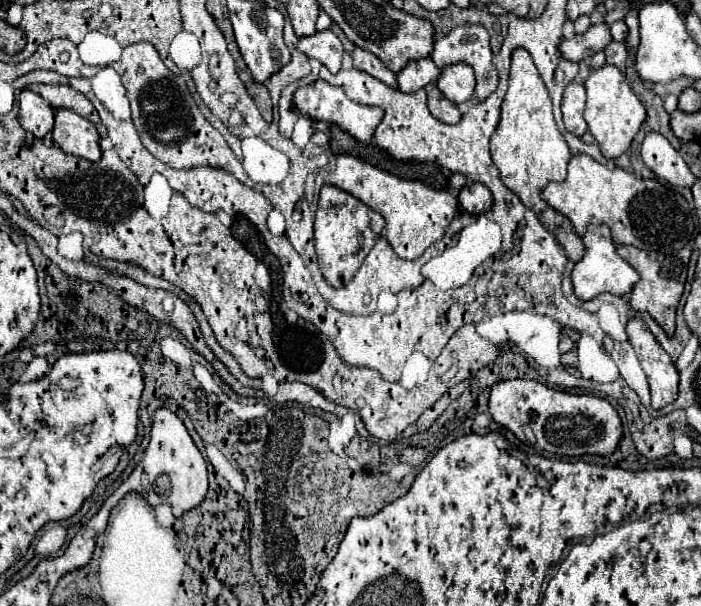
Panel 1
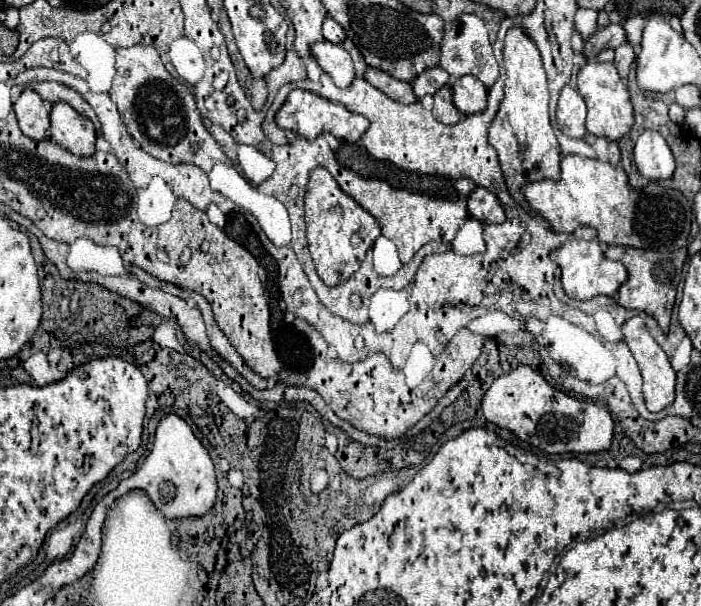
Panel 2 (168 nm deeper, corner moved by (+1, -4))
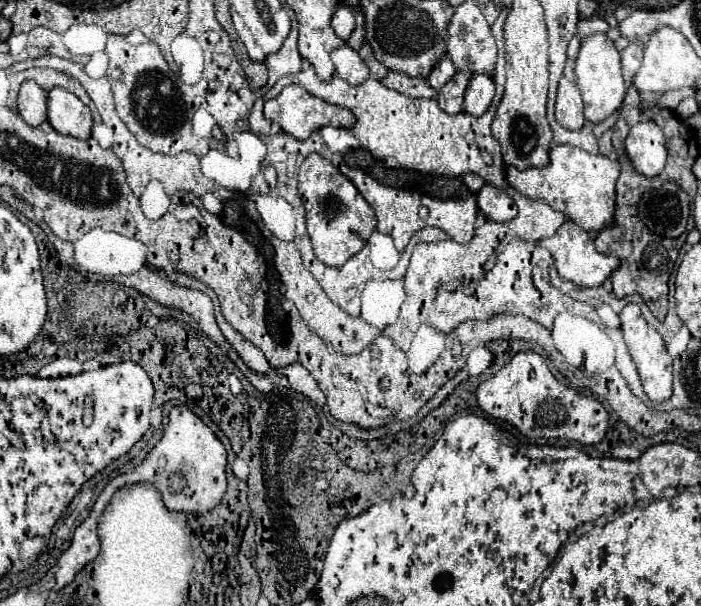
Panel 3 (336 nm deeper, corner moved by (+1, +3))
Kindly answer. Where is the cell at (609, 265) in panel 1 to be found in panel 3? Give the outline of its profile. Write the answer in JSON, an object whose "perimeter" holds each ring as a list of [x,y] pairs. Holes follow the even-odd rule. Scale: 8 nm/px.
{"perimeter":[[[566,220],[552,238],[542,240],[542,246],[548,248],[552,258],[556,260],[560,278],[574,282],[576,286],[584,286],[584,288],[602,286],[610,278],[610,274],[614,270],[618,270],[618,266],[620,266],[620,260],[616,256],[598,252],[594,248],[594,240],[590,238],[590,234],[586,230],[582,230],[580,226],[576,226],[576,222],[572,222],[572,220]]]}

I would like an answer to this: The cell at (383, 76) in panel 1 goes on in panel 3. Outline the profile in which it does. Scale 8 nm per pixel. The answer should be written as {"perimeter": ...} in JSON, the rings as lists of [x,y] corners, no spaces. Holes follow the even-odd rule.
{"perimeter":[[[388,70],[388,74],[380,82],[386,88],[394,88],[396,92],[410,96],[410,98],[436,98],[436,94],[438,94],[434,88],[428,86],[428,82],[424,78],[412,78],[402,72]]]}

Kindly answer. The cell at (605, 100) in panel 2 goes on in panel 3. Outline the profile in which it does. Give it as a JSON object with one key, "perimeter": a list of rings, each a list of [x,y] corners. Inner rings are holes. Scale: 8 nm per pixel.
{"perimeter":[[[592,34],[582,42],[574,74],[576,74],[576,86],[584,100],[584,116],[588,122],[592,124],[604,122],[610,114],[614,114],[622,106],[626,96],[626,82],[620,72],[620,54],[614,48],[612,40],[606,38],[606,34]]]}

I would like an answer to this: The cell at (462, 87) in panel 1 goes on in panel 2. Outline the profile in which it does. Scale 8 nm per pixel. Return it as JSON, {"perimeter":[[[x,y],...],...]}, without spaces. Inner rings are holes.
{"perimeter":[[[464,75],[456,79],[452,89],[454,89],[454,105],[458,107],[460,113],[472,115],[472,113],[482,113],[486,109],[488,89],[476,77]]]}

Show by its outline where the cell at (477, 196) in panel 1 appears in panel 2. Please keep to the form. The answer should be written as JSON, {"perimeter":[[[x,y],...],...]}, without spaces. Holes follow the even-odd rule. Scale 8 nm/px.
{"perimeter":[[[476,187],[468,199],[468,211],[482,223],[504,223],[506,213],[494,193],[484,187]]]}

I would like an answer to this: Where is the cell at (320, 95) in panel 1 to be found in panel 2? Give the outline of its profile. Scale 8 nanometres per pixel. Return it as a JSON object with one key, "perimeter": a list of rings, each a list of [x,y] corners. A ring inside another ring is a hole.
{"perimeter":[[[294,89],[288,95],[288,99],[280,107],[280,111],[274,115],[274,119],[276,119],[278,127],[290,129],[290,131],[302,135],[308,141],[316,139],[320,133],[332,133],[338,139],[356,143],[364,135],[364,131],[368,129],[368,119],[366,117],[350,113],[344,105],[332,103],[332,101],[324,101],[322,97],[318,97],[318,95],[310,93],[310,91],[302,91],[302,89]]]}

